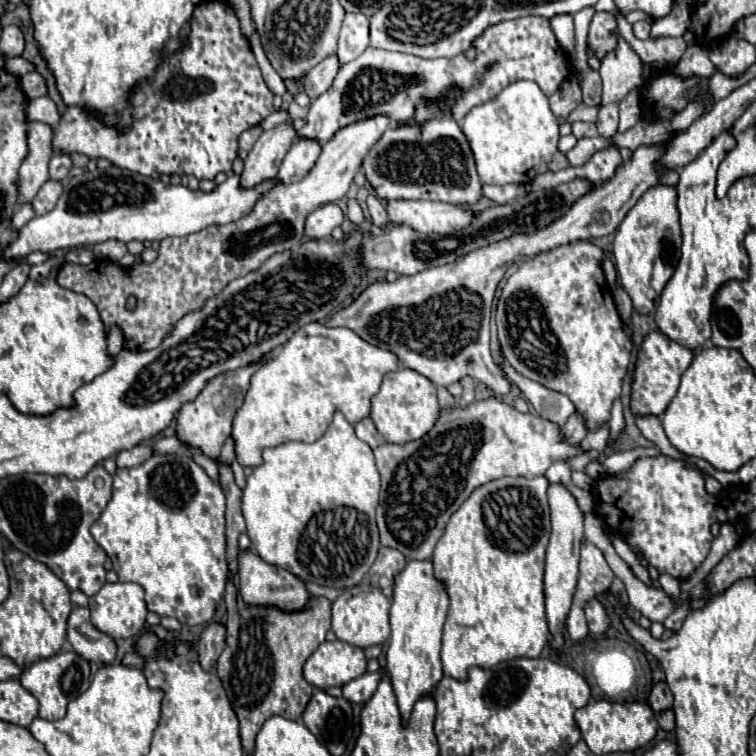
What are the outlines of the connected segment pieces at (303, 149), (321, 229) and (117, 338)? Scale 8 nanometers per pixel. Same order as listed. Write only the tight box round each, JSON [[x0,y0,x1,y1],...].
[[276,138,322,184],[306,204,344,238],[108,326,124,358]]

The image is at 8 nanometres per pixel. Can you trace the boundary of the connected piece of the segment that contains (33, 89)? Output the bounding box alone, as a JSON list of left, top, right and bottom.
[22,72,46,98]

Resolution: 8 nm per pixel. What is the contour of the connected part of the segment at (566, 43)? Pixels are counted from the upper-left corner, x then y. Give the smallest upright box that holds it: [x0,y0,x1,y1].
[550,16,574,52]

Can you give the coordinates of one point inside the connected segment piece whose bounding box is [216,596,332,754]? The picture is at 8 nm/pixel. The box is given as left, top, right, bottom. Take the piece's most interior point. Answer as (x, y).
(261, 667)

